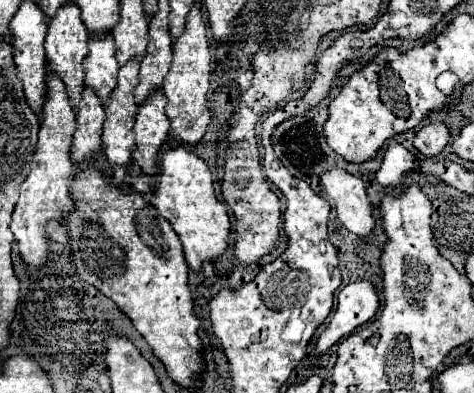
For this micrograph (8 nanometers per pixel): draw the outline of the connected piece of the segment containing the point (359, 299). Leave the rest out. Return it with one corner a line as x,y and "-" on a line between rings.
354,281
338,293
338,309
330,325
322,331
316,349
326,351
342,337
366,325
380,309
380,297
372,281

